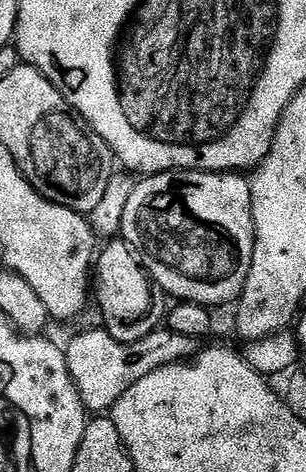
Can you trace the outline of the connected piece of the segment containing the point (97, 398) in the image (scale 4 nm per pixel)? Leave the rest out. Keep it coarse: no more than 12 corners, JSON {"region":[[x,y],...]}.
{"region":[[103,327],[66,345],[89,414],[111,410],[201,338],[157,327],[119,341]]}

